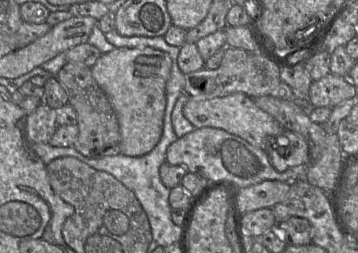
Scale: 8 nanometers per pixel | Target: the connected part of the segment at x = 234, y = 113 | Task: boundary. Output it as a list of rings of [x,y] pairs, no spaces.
[[[242,92],[208,99],[188,97],[183,107],[183,115],[195,128],[220,128],[264,151],[267,151],[284,131],[277,120],[258,107],[254,99]]]

